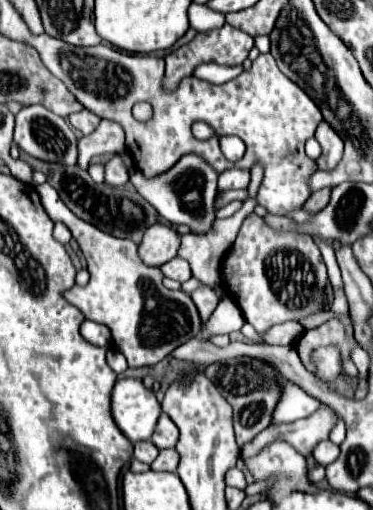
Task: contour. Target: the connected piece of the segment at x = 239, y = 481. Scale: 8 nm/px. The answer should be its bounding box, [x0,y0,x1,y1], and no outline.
[224,468,246,490]

